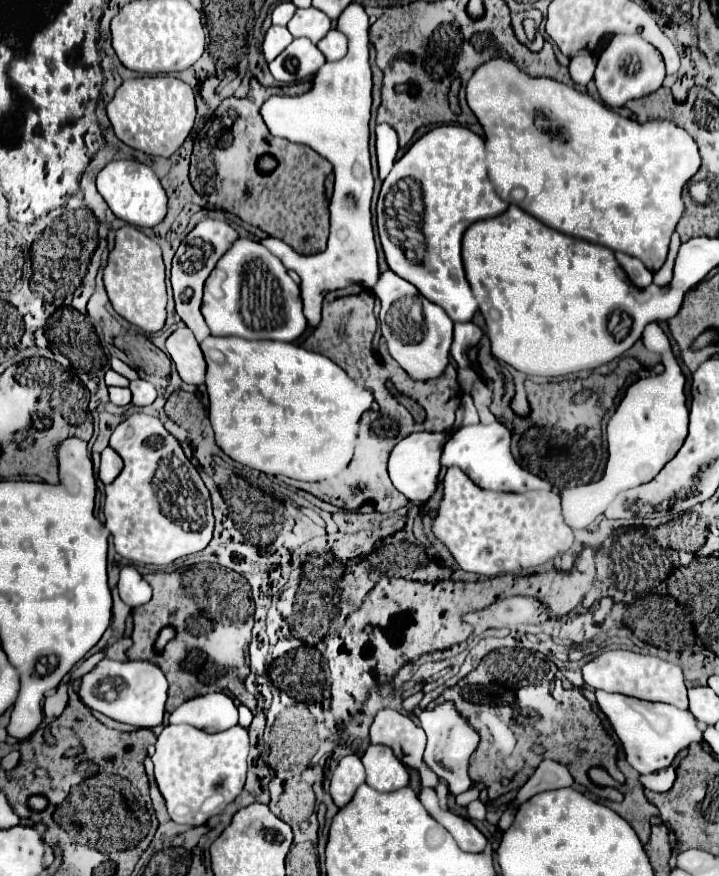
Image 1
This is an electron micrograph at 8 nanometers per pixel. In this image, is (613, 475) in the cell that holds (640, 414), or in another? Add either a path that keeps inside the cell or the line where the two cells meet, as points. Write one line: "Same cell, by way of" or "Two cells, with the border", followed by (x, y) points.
Same cell, by way of (638, 447)

